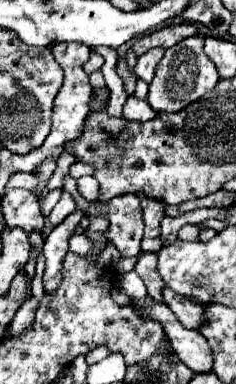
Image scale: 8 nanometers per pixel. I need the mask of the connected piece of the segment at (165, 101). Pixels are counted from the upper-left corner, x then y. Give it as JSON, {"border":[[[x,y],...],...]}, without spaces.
{"border":[[[195,34],[193,38],[185,38],[185,42],[177,42],[177,46],[165,50],[165,56],[157,66],[153,82],[149,84],[147,102],[155,112],[179,112],[189,106],[189,102],[195,102],[205,92],[213,90],[217,80],[219,74],[215,70],[215,64],[203,52],[203,36]]]}

